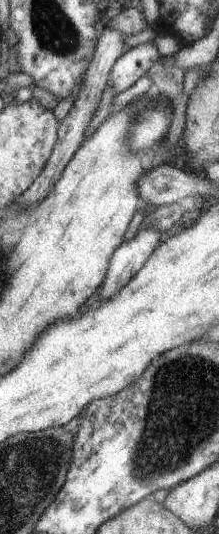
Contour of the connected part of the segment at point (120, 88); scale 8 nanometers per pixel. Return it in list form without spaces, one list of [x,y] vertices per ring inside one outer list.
[[[151,41],[138,44],[114,62],[109,73],[109,84],[112,84],[114,89],[121,93],[132,87],[160,59],[158,49]]]

